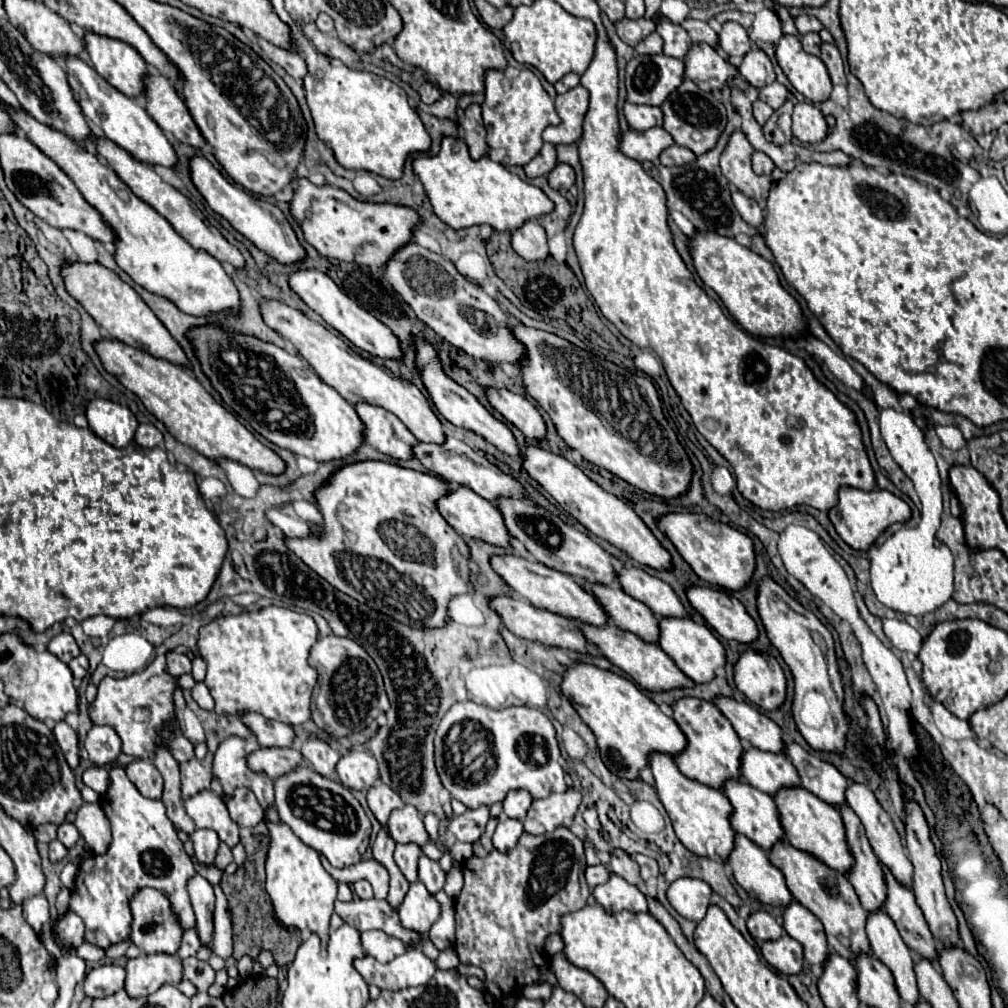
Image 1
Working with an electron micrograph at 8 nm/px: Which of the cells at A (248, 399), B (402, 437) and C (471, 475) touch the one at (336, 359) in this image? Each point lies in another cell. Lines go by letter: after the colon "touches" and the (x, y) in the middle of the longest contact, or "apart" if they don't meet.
A: touches (324, 381)
B: touches (393, 415)
C: touches (434, 443)

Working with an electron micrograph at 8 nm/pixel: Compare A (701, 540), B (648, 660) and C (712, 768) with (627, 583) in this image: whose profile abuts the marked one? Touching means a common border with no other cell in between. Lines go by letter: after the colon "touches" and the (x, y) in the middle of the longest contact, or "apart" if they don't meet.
A: apart
B: apart
C: apart

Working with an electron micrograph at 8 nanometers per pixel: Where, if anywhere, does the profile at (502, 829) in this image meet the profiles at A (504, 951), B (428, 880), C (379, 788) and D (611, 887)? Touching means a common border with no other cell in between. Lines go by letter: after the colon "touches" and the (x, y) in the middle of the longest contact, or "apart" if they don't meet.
A: touches (511, 848)
B: apart
C: apart
D: apart

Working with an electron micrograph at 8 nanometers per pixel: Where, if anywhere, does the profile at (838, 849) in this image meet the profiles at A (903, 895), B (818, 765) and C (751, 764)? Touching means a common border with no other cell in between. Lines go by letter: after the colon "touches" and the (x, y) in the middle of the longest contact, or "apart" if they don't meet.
A: apart
B: touches (819, 797)
C: touches (785, 788)

